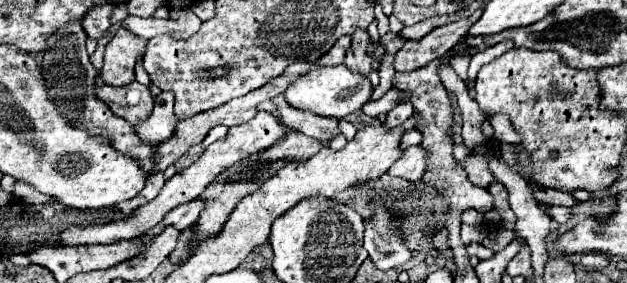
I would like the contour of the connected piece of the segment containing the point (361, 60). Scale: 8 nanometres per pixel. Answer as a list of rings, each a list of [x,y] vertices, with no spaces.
[[[356,30],[356,34],[352,36],[352,46],[346,52],[346,60],[344,60],[344,64],[352,72],[358,72],[362,76],[368,76],[372,72],[372,58],[368,58],[368,42],[370,42],[368,32]]]

